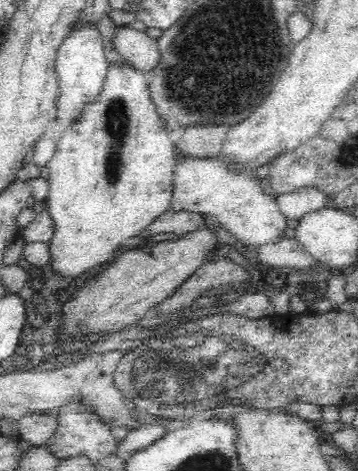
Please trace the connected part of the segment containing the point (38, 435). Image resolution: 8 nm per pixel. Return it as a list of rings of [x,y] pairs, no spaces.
[[[34,412],[28,413],[16,422],[16,436],[20,436],[30,446],[43,446],[54,434],[58,426],[54,413]]]

